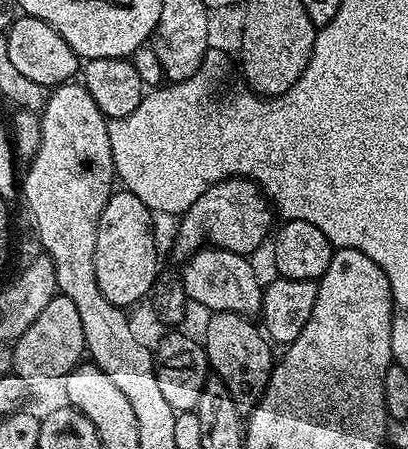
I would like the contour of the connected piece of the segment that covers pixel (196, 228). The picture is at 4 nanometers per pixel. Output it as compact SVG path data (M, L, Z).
M224 179L211 185L211 189L207 189L207 193L203 193L203 197L199 197L199 201L180 216L178 223L181 224L173 239L173 251L180 257L188 257L208 245L249 257L252 251L260 249L265 238L270 238L274 230L273 219L275 212L269 200L253 180Z

